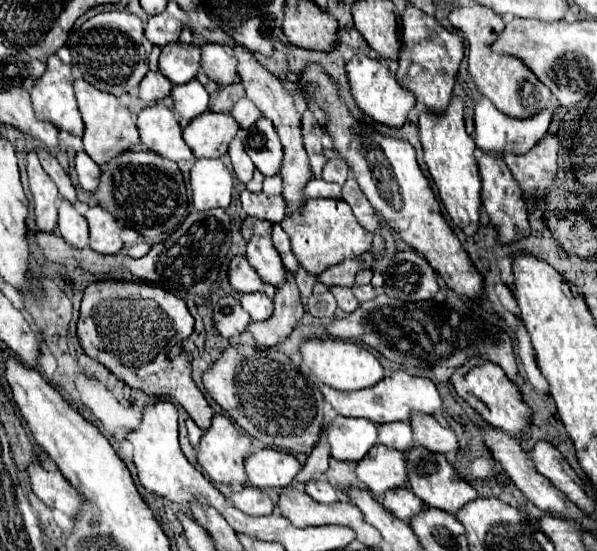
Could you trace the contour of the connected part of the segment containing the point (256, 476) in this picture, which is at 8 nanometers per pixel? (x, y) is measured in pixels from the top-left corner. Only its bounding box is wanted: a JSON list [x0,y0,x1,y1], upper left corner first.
[245,449,301,489]

